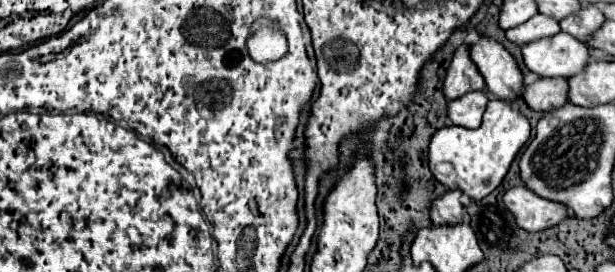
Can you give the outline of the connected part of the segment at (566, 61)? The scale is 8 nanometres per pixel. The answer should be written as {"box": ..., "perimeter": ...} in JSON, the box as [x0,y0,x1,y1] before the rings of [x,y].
{"box":[521,33,591,77],"perimeter":[[[557,33],[553,37],[531,41],[521,47],[521,53],[527,69],[541,77],[573,77],[575,73],[583,73],[583,69],[587,67],[587,61],[591,59],[589,47],[567,33]]]}

